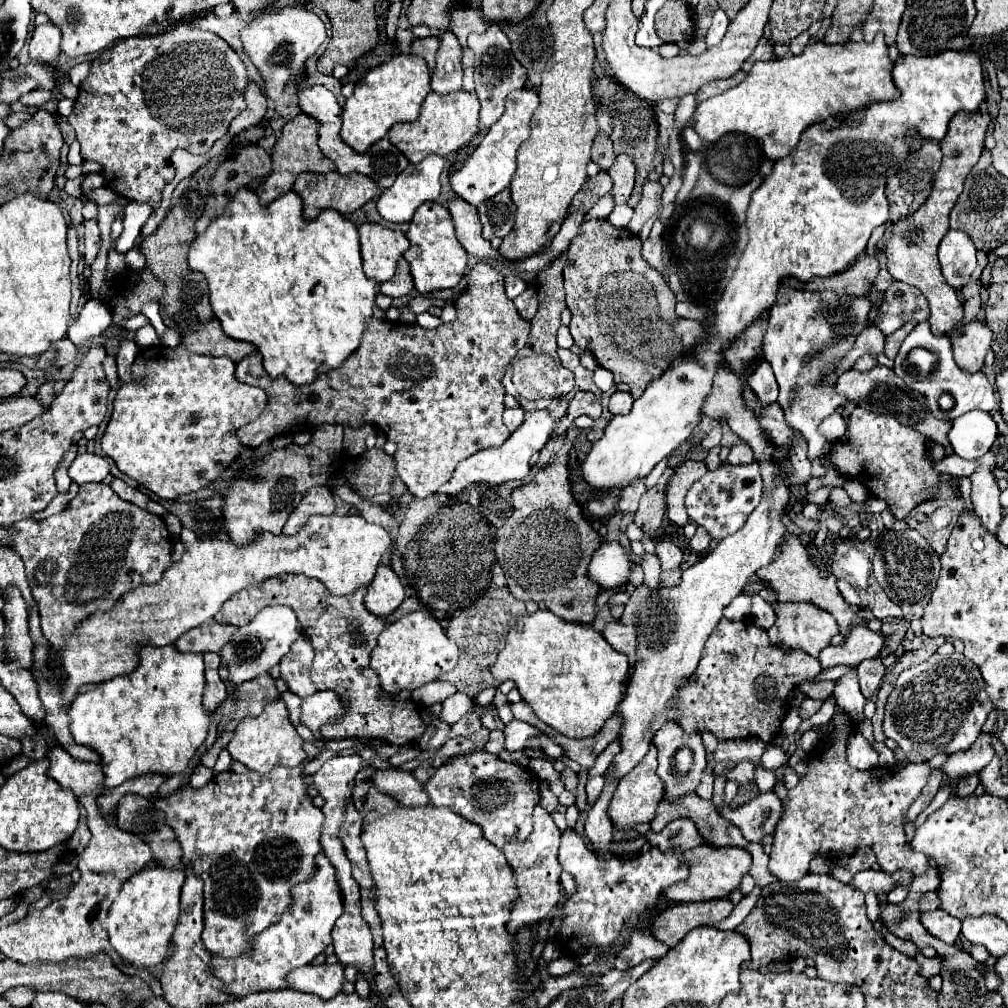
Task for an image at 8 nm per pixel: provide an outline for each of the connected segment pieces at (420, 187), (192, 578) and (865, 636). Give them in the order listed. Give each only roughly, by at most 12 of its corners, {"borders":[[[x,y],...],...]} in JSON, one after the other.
{"borders":[[[444,159],[408,165],[376,209],[392,223],[440,195]],[[312,515],[292,537],[198,539],[154,585],[76,625],[62,699],[138,665],[234,593],[302,573],[368,585],[390,535]],[[854,625],[838,647],[820,651],[822,669],[874,659],[882,633]]]}

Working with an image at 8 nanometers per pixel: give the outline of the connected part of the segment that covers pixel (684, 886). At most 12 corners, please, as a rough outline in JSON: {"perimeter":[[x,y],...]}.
{"perimeter":[[702,843],[692,877],[664,893],[674,903],[728,897],[752,855]]}

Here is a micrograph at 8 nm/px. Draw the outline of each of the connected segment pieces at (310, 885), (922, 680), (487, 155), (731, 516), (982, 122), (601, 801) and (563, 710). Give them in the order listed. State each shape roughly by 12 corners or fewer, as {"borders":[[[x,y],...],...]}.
{"borders":[[[326,853],[292,905],[210,973],[228,995],[288,987],[332,943],[342,891]],[[976,665],[898,675],[884,735],[910,763],[970,749],[994,703]],[[534,89],[508,95],[504,115],[450,177],[478,207],[510,185],[538,107]],[[722,463],[686,509],[722,541],[762,499],[760,463]],[[956,113],[932,195],[894,225],[890,275],[930,303],[932,333],[964,315],[936,249],[980,159],[988,113]],[[618,779],[606,781],[586,813],[586,837],[596,853],[610,857],[608,805]],[[550,609],[490,665],[574,739],[616,713],[628,657]]]}

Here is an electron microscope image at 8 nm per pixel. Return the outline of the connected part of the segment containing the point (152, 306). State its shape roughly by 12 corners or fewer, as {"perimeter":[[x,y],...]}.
{"perimeter":[[156,299],[142,305],[142,315],[150,319],[158,337],[162,337],[166,325],[162,323]]}

